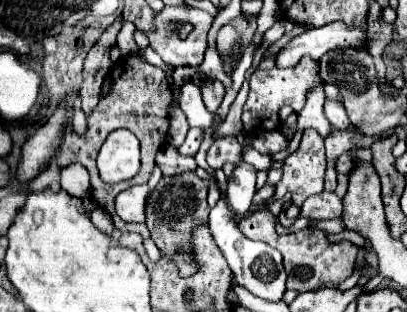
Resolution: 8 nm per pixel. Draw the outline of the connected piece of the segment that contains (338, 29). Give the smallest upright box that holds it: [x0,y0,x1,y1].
[275,23,367,67]

